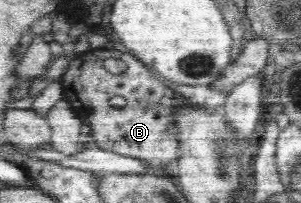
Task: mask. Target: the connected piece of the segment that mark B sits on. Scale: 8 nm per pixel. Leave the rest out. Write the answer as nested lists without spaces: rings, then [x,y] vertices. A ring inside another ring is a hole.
[[[106,48],[90,49],[84,54],[78,54],[69,63],[67,71],[61,78],[61,85],[63,99],[71,104],[71,107],[85,124],[90,125],[93,140],[99,144],[101,149],[135,158],[151,169],[165,169],[177,159],[177,138],[173,134],[172,124],[168,116],[170,115],[169,111],[171,111],[171,107],[177,105],[177,103],[181,103],[183,96],[167,88],[164,83],[160,82],[144,66],[143,61],[140,61],[137,57]],[[107,59],[119,59],[119,61],[123,61],[127,65],[127,69],[119,74],[110,73],[103,66],[103,63]],[[114,95],[123,96],[127,101],[126,105],[122,108],[113,107],[109,99]]]

